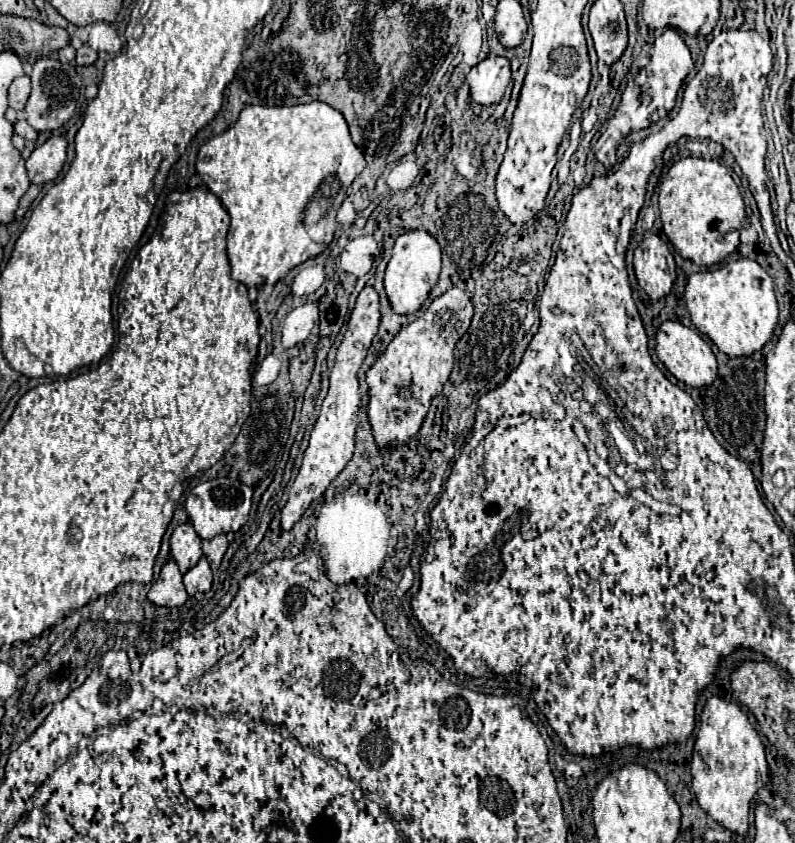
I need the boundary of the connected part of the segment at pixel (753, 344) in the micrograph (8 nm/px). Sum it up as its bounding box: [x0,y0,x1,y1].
[685,257,779,357]

